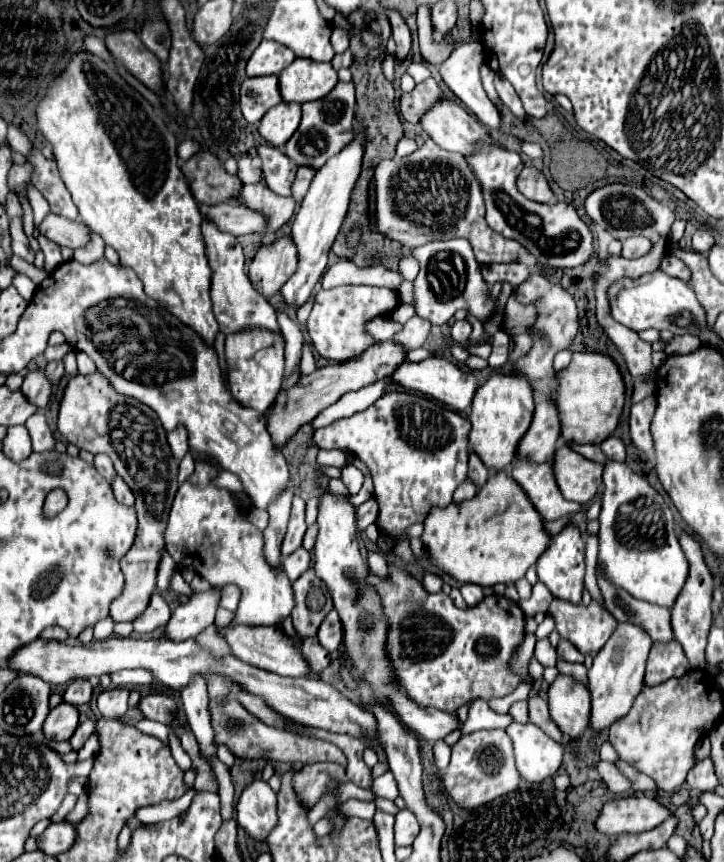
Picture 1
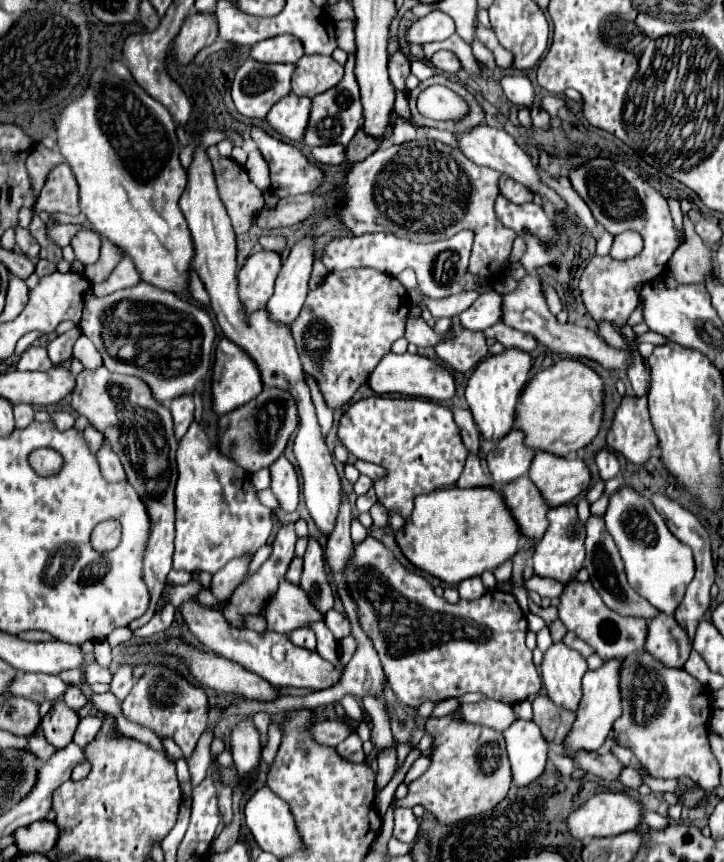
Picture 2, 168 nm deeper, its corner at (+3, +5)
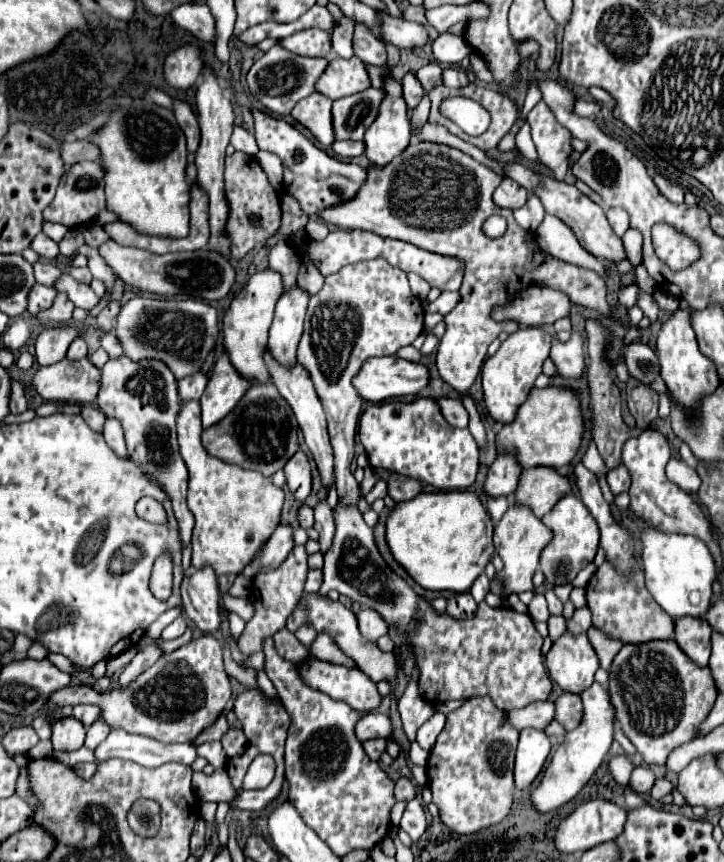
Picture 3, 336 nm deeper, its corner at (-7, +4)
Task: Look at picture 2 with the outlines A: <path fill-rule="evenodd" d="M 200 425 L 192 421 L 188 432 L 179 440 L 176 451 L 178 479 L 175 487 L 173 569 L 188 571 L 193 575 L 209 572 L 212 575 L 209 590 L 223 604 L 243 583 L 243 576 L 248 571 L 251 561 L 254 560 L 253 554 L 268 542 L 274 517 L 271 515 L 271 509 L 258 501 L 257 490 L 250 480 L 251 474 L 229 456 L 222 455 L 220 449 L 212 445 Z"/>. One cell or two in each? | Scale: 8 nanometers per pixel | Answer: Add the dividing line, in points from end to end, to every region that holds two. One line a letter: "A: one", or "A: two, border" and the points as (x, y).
A: two, border (252, 557), (240, 556), (230, 559), (212, 575)

